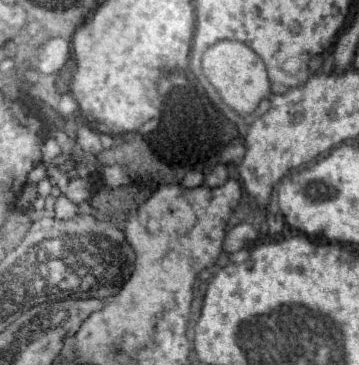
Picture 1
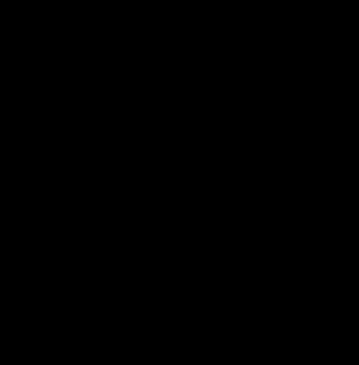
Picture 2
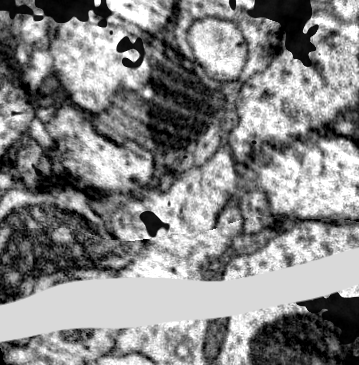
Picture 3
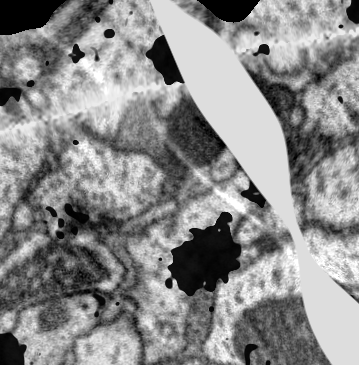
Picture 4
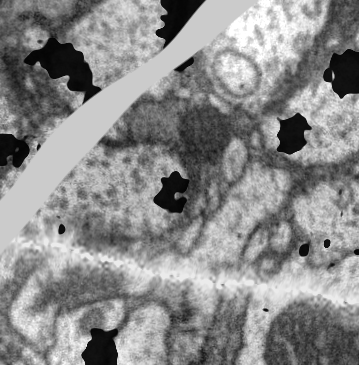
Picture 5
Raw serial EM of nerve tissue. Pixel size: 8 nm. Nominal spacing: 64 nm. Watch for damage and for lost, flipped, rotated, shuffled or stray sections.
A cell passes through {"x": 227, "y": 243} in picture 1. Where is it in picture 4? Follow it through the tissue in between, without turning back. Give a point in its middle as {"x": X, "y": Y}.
{"x": 251, "y": 233}

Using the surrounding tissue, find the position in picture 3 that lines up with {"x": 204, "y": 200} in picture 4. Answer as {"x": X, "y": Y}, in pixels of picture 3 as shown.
{"x": 193, "y": 181}

